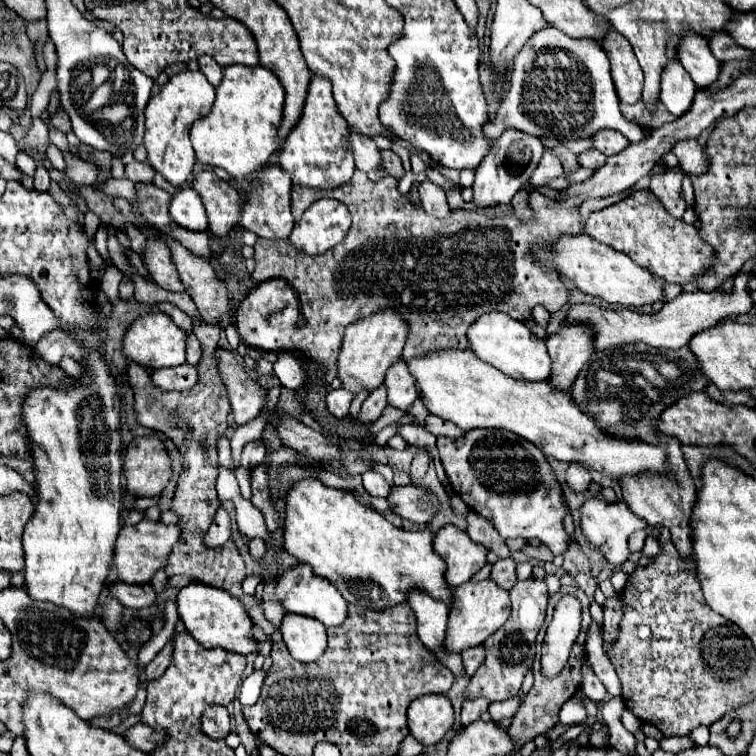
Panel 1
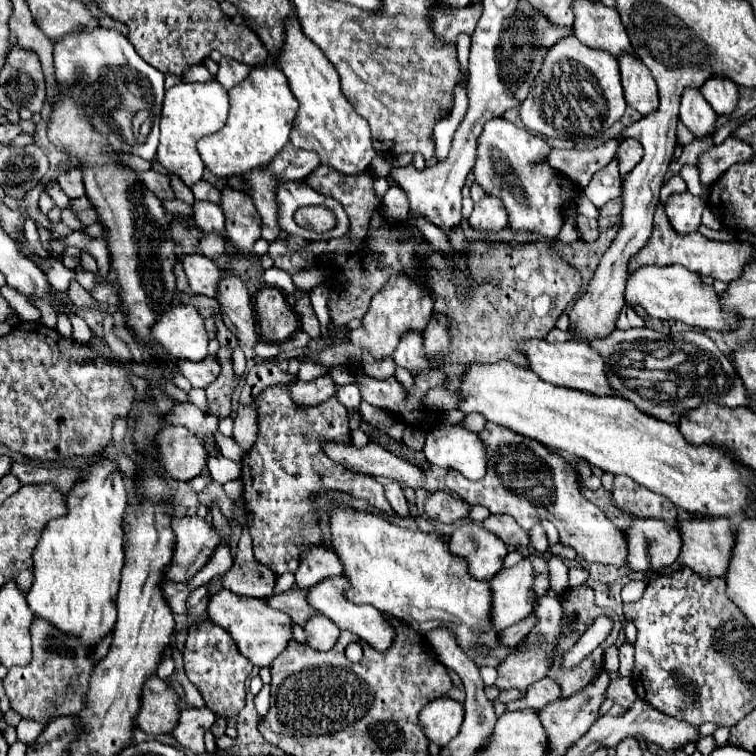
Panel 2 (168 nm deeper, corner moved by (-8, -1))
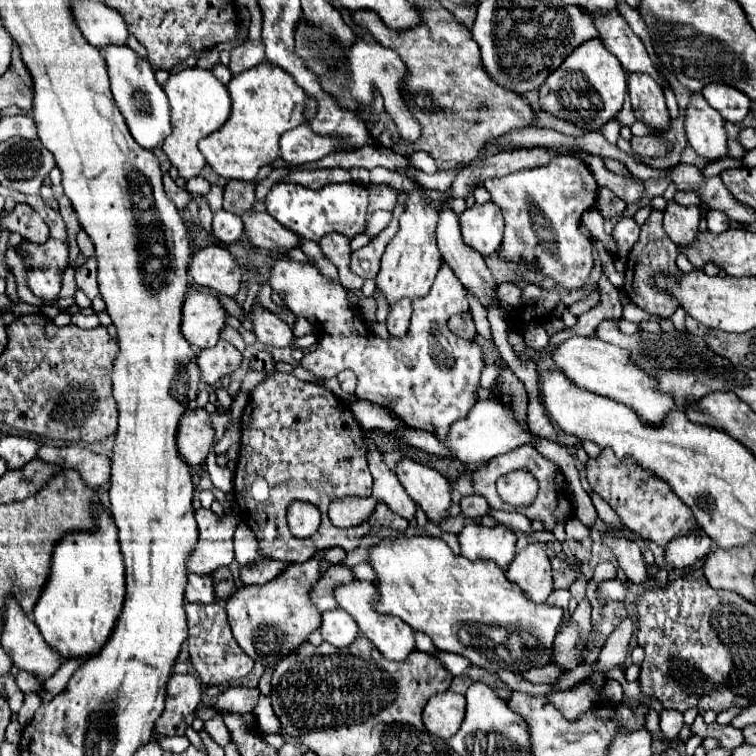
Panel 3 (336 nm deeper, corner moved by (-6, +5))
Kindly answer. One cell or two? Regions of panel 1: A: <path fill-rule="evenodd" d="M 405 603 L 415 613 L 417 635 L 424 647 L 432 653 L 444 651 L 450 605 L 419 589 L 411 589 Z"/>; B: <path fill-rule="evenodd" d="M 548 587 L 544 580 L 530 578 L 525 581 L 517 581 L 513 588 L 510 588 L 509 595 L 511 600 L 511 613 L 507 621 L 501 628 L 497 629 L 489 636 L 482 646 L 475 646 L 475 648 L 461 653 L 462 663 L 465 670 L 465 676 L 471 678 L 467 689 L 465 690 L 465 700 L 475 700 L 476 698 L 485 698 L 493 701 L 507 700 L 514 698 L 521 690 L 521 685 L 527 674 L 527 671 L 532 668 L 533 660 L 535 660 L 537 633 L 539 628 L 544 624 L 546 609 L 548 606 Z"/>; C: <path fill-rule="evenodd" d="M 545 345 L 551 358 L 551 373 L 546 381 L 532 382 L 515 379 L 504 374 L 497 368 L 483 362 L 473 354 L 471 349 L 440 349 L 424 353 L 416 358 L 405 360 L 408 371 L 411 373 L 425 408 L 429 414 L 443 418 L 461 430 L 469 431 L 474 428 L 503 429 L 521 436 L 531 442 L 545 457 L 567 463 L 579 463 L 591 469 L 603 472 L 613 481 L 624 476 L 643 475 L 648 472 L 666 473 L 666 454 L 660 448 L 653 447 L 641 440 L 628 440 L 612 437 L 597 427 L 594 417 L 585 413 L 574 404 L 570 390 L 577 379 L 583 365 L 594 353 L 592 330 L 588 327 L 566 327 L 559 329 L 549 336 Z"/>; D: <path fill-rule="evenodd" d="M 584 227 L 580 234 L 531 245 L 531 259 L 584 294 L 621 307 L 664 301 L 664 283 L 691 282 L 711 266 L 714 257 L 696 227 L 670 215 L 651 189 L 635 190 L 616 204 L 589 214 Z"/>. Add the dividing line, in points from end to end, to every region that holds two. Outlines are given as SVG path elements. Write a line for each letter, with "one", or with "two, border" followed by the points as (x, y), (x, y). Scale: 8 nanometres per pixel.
A: one
B: two, border (482, 646), (482, 662), (471, 678)
C: two, border (546, 381), (556, 390), (568, 392)
D: two, border (582, 233), (584, 232), (590, 237), (620, 251), (664, 282)

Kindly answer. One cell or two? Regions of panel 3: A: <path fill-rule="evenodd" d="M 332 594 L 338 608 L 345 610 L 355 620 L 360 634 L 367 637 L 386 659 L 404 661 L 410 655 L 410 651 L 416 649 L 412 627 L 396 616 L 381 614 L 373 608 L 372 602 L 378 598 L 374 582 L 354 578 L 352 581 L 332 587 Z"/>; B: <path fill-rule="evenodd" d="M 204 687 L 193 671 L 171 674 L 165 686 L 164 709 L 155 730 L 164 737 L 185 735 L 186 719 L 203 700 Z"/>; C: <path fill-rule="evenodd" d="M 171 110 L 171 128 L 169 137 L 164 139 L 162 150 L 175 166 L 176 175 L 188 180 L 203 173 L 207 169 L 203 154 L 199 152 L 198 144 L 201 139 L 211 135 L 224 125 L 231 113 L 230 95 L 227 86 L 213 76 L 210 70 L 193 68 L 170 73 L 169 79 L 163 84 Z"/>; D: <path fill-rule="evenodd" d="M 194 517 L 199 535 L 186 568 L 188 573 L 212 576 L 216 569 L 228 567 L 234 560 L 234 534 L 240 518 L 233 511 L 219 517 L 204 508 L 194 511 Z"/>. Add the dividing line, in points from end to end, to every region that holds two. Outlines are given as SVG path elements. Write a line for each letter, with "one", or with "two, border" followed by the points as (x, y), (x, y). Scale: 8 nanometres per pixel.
A: one
B: one
C: one
D: one

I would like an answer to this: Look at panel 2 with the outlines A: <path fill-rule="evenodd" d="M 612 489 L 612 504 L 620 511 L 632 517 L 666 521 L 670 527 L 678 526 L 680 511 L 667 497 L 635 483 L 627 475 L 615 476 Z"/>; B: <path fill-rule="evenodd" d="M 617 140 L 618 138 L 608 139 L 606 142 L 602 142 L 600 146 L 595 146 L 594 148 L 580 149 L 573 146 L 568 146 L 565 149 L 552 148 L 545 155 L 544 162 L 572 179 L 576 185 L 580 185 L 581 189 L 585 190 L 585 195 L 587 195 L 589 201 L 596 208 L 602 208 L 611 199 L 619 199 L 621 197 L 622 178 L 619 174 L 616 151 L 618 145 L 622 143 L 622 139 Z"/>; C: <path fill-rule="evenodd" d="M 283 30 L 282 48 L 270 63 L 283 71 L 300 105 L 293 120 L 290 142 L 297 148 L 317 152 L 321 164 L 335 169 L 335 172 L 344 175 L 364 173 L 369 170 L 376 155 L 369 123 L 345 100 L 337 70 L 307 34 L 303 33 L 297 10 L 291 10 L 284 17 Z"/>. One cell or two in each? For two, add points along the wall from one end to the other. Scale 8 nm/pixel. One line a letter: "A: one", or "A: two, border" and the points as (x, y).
A: one
B: two, border (616, 155), (589, 179), (584, 189)
C: one

